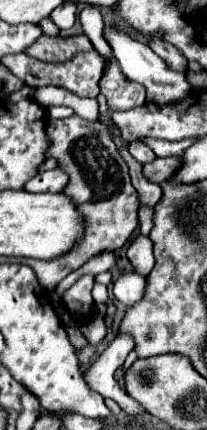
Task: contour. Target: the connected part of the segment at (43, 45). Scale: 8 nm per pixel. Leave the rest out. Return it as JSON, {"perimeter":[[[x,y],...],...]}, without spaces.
{"perimeter":[[[83,33],[73,35],[73,37],[47,37],[47,35],[43,35],[27,49],[27,55],[57,63],[57,61],[67,61],[67,59],[71,59],[71,55],[75,55],[79,51],[87,51],[87,49],[91,49],[91,41]]]}

